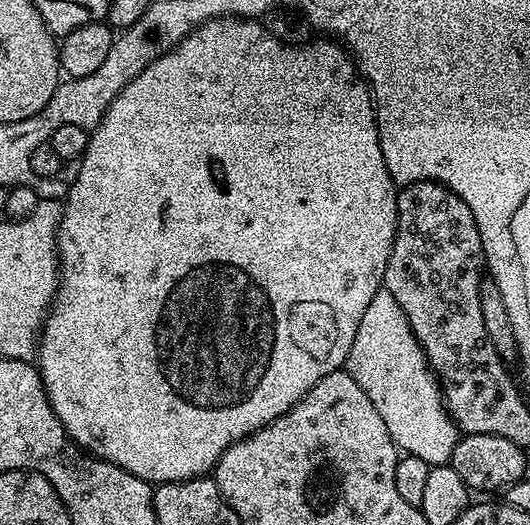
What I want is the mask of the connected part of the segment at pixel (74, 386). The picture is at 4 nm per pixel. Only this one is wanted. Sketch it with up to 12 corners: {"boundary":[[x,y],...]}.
{"boundary":[[345,46],[112,100],[36,365],[151,484],[343,369],[398,190]]}

